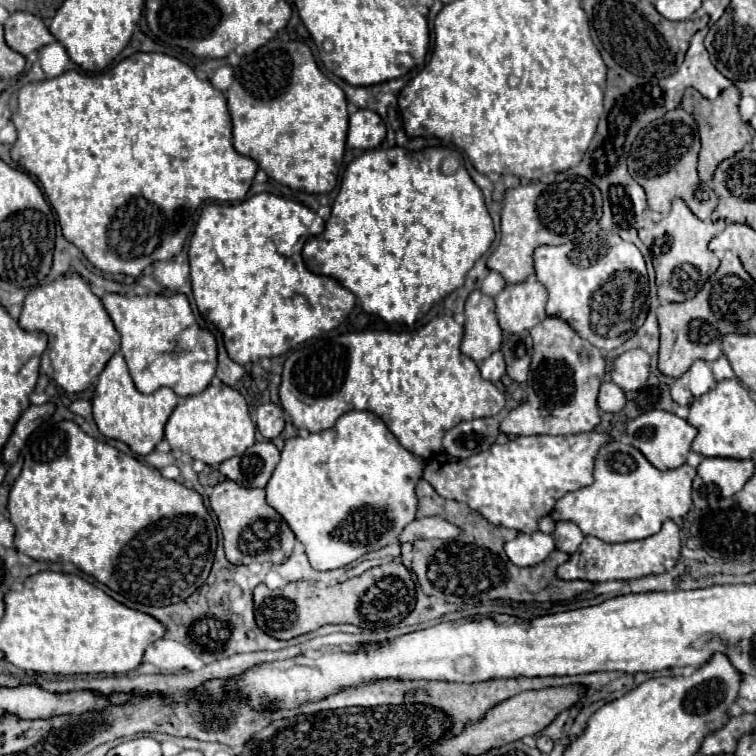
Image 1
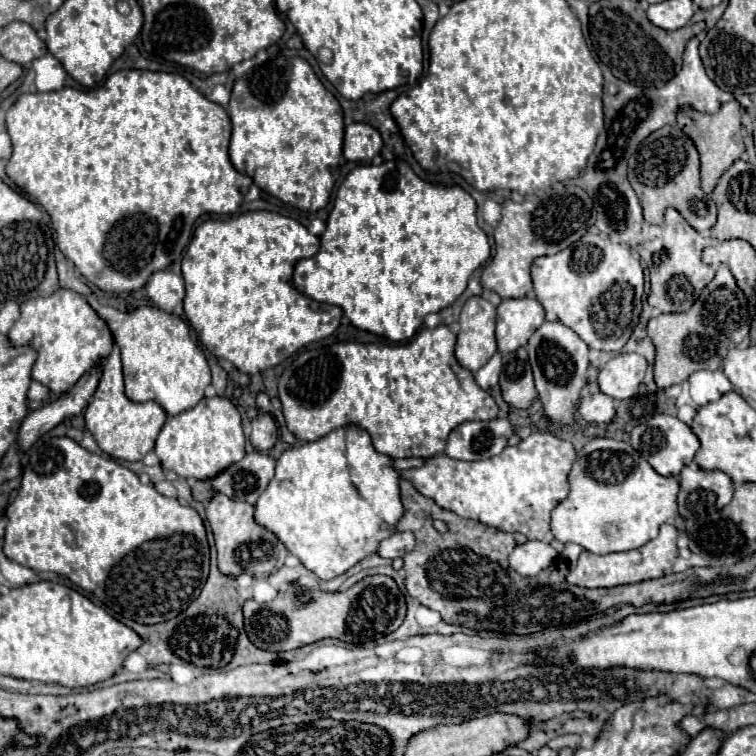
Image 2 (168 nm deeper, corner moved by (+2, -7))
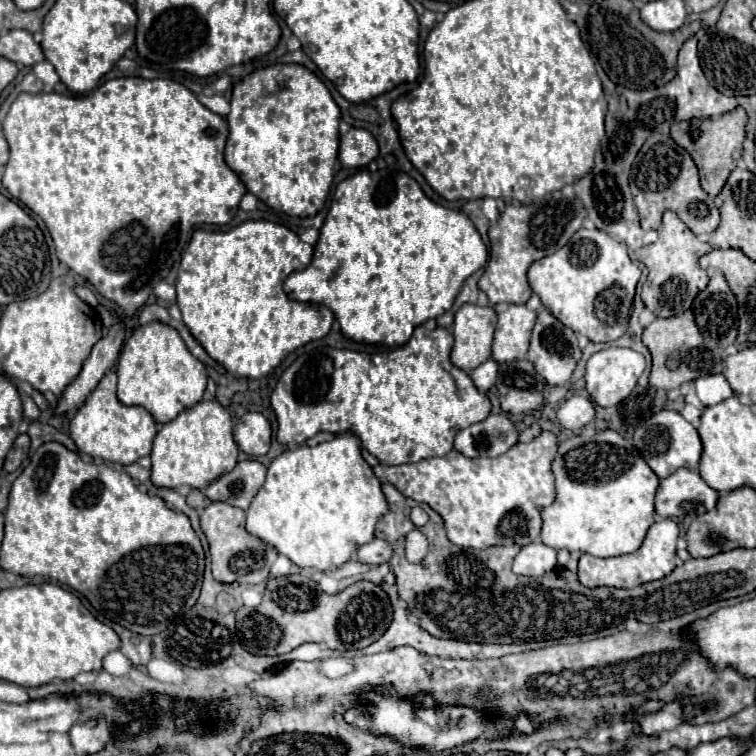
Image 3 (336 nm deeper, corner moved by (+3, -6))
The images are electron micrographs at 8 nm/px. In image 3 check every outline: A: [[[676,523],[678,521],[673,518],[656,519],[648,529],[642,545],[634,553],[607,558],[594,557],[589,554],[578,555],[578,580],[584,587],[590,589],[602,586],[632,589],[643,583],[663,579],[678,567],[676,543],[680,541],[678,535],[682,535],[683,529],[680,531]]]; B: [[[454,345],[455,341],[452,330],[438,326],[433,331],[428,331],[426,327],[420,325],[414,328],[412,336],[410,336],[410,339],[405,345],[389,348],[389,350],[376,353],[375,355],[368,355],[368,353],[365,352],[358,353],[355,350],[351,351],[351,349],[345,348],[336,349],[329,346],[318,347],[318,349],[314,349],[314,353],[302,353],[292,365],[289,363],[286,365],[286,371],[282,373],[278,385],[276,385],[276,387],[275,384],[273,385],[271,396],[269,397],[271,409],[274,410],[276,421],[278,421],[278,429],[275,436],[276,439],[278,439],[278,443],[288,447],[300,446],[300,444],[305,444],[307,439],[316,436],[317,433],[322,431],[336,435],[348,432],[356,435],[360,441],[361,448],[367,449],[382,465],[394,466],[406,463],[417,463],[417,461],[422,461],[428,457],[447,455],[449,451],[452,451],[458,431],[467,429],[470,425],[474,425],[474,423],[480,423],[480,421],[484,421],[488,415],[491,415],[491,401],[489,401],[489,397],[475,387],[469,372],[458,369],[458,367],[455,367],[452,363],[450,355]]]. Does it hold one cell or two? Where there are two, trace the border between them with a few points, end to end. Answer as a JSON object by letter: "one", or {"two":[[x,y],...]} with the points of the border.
{"A":"one","B":"one"}

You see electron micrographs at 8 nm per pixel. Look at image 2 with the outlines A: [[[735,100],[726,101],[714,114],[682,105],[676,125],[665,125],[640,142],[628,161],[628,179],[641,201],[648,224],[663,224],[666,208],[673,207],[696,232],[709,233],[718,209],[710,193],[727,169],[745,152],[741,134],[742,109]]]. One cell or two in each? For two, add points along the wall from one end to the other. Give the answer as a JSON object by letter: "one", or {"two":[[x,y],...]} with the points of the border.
{"A":{"two":[[677,124],[696,147],[699,156],[699,184],[709,195]]}}

